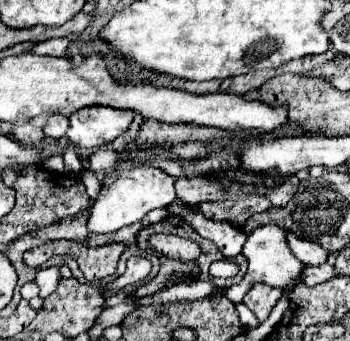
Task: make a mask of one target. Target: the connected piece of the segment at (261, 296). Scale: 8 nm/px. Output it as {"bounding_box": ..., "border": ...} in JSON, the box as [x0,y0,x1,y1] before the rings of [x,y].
{"bounding_box":[244,283,282,321],"border":[[[256,283],[256,285],[246,293],[244,305],[246,305],[260,321],[264,321],[264,319],[270,315],[272,307],[278,303],[280,295],[282,295],[280,289],[270,287],[270,285],[266,285],[266,283]]]}

